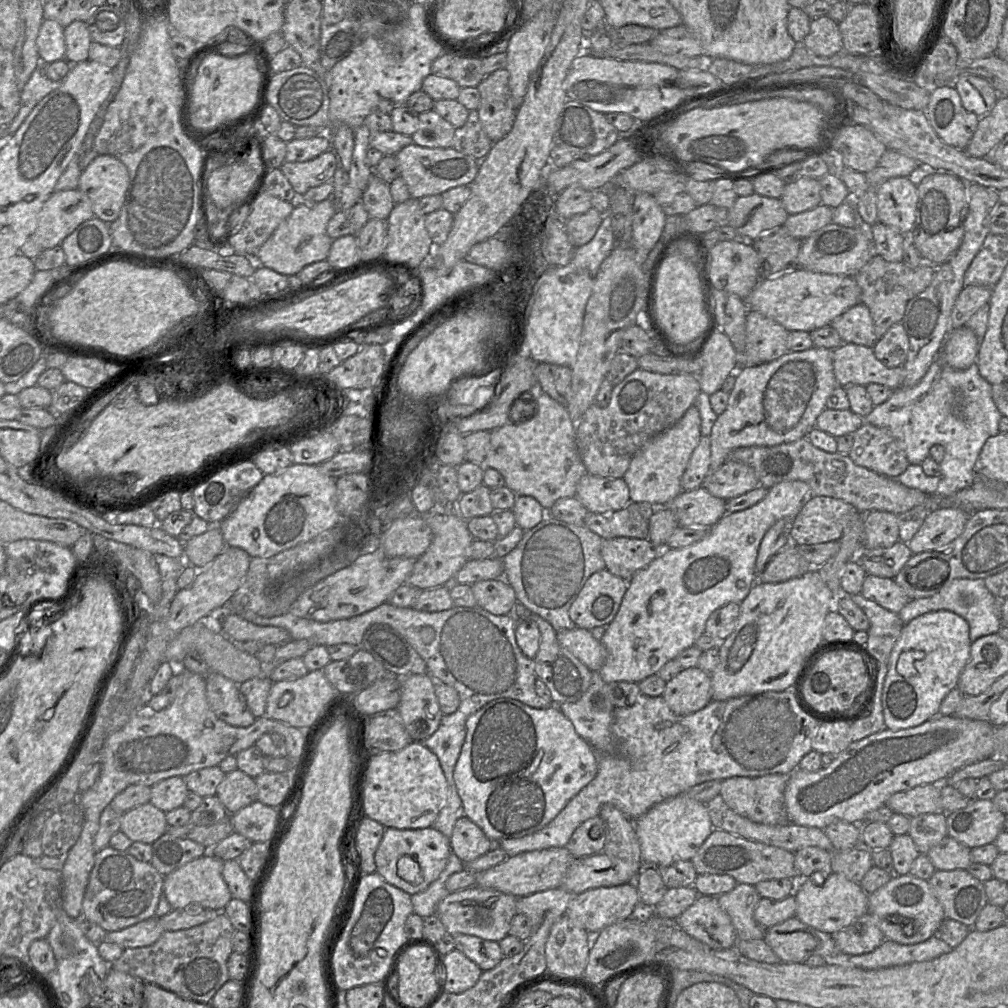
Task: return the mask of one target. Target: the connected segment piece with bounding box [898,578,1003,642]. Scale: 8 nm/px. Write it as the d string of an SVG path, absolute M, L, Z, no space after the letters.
M956 578L948 586L943 586L936 594L919 599L912 599L898 612L898 616L904 624L924 613L936 610L949 610L963 617L969 624L969 638L973 642L976 639L998 633L1001 627L1000 601L986 587L985 579Z

